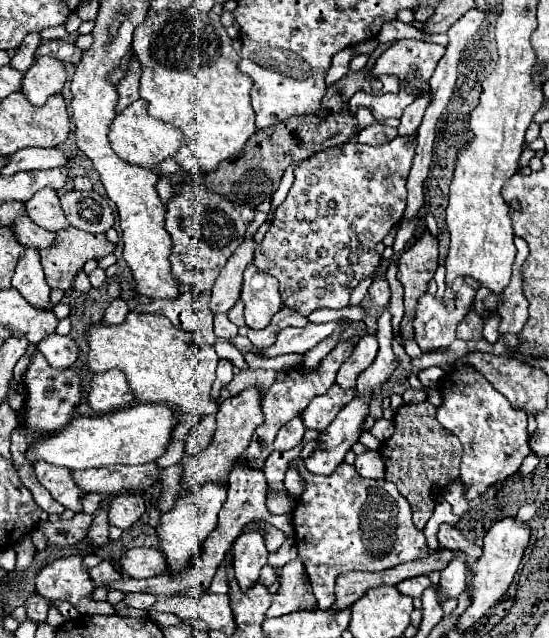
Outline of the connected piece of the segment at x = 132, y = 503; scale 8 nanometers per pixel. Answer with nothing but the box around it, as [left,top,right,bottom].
[109,495,145,529]

